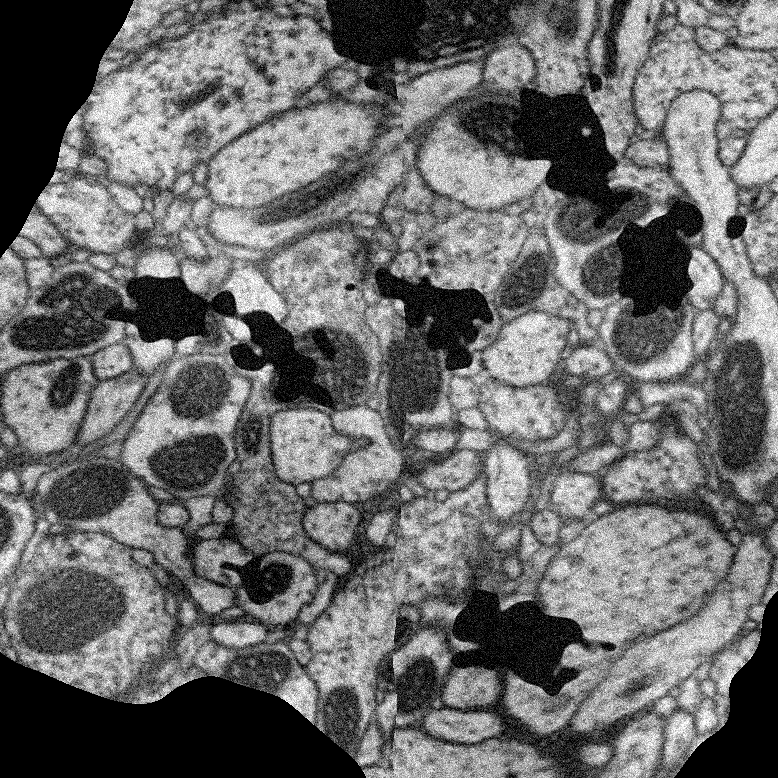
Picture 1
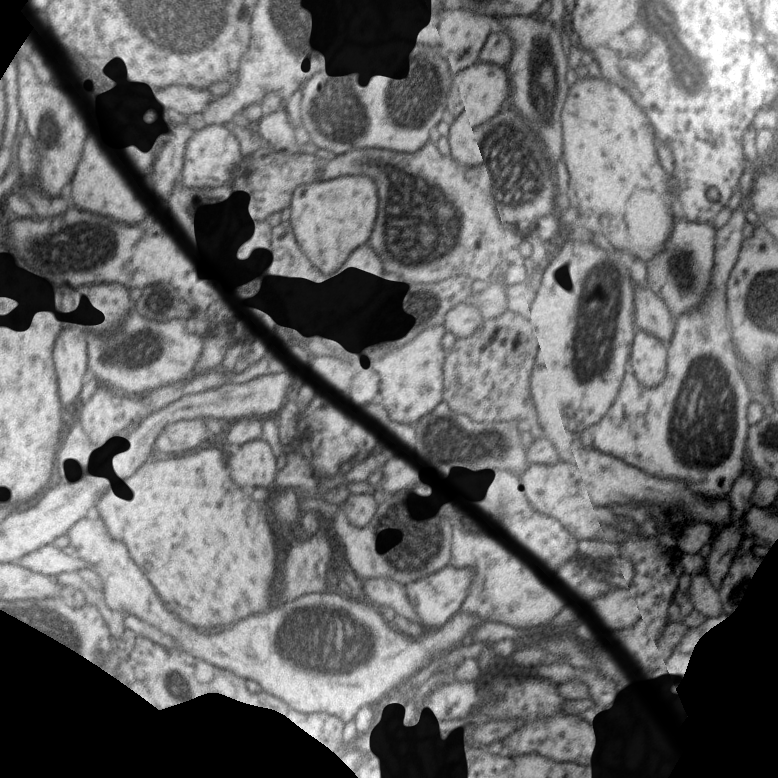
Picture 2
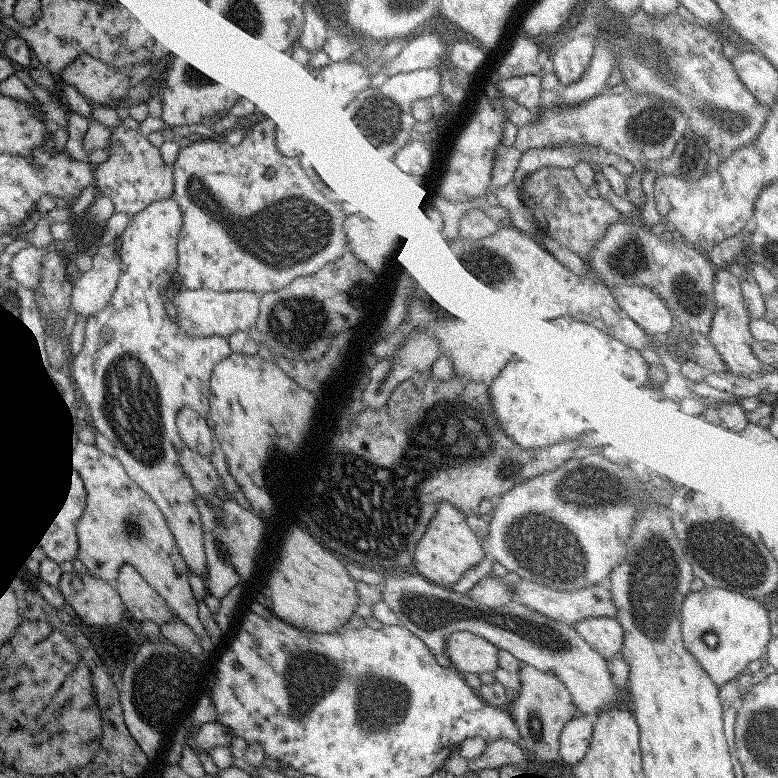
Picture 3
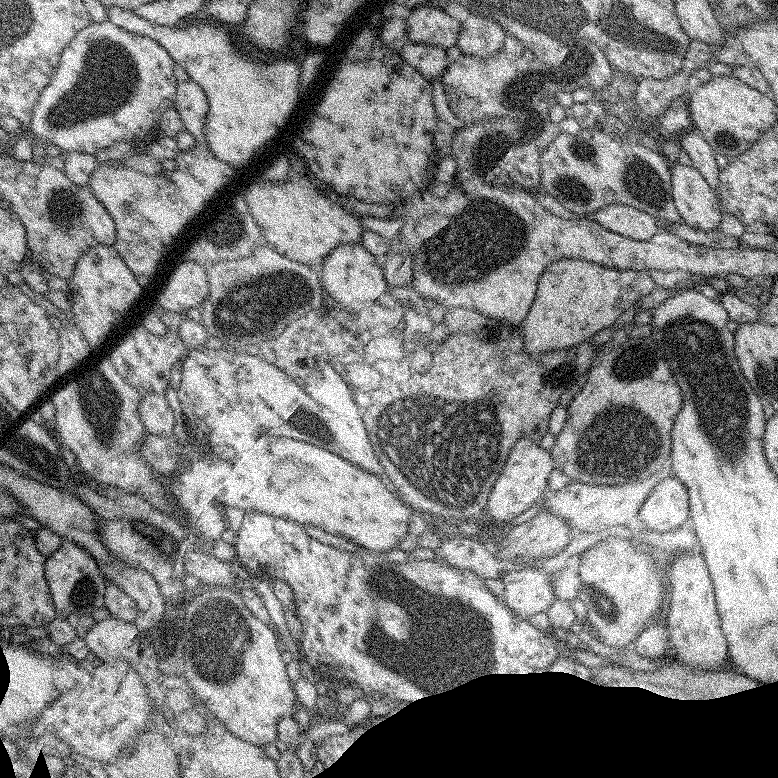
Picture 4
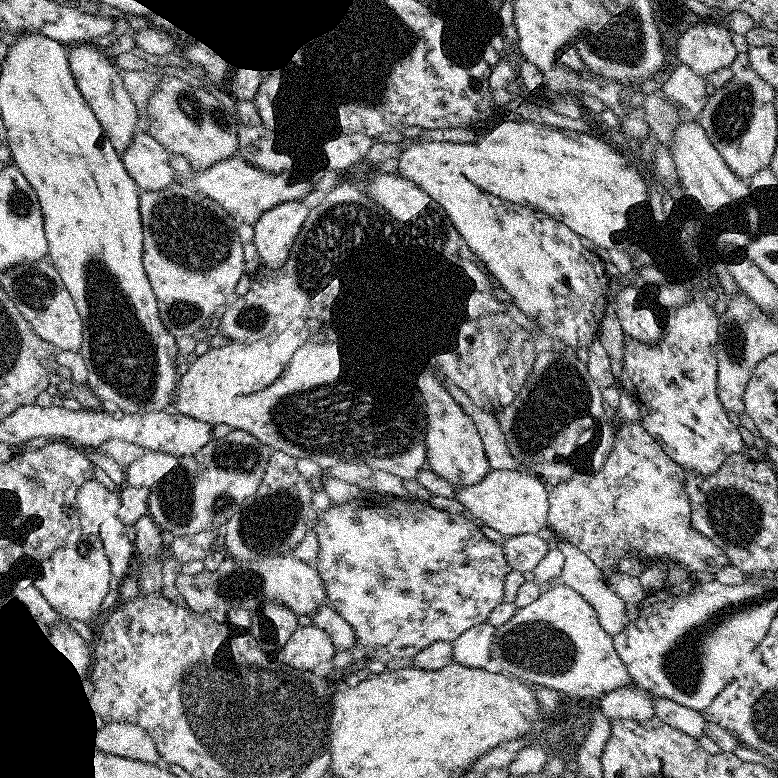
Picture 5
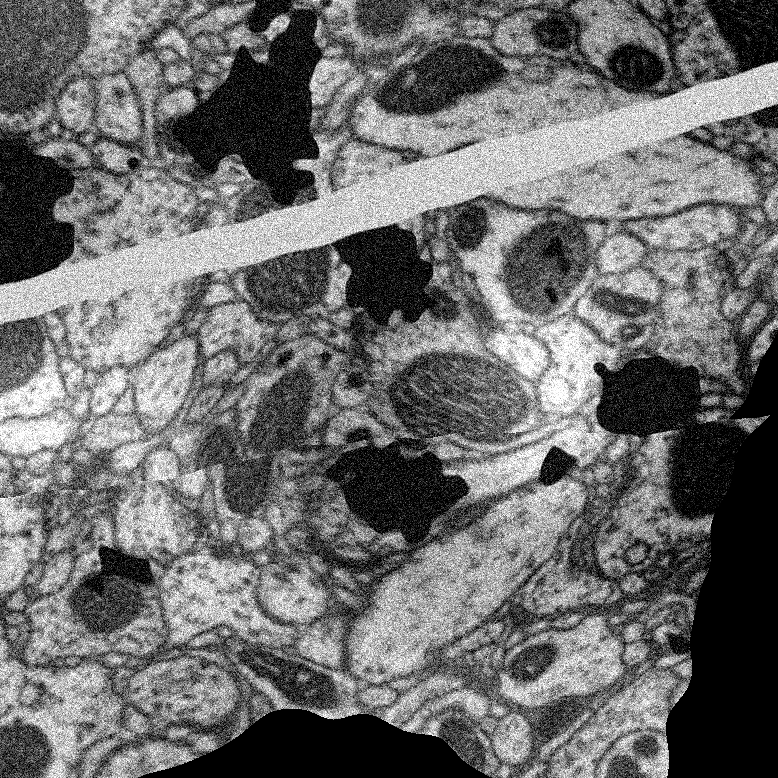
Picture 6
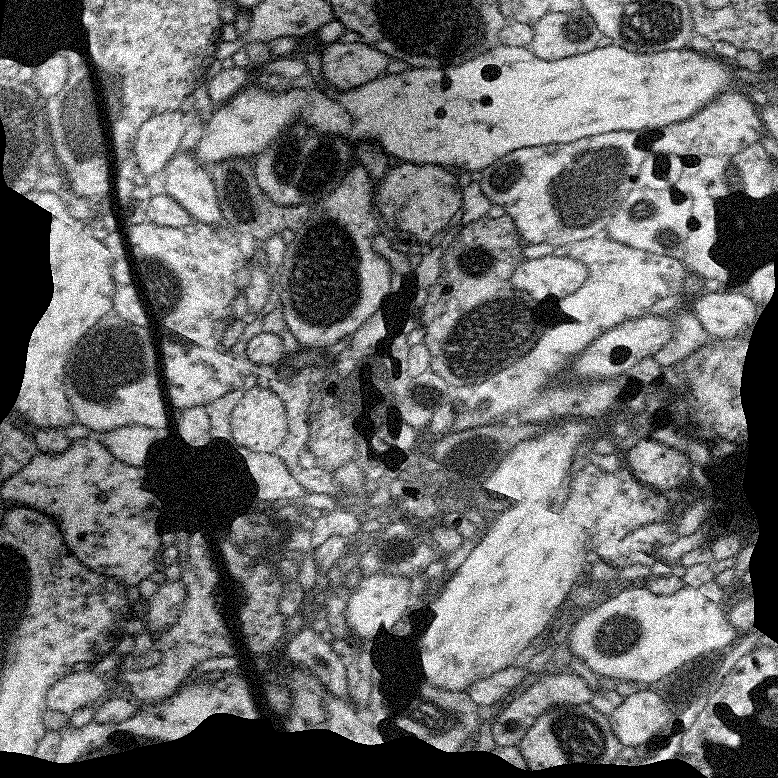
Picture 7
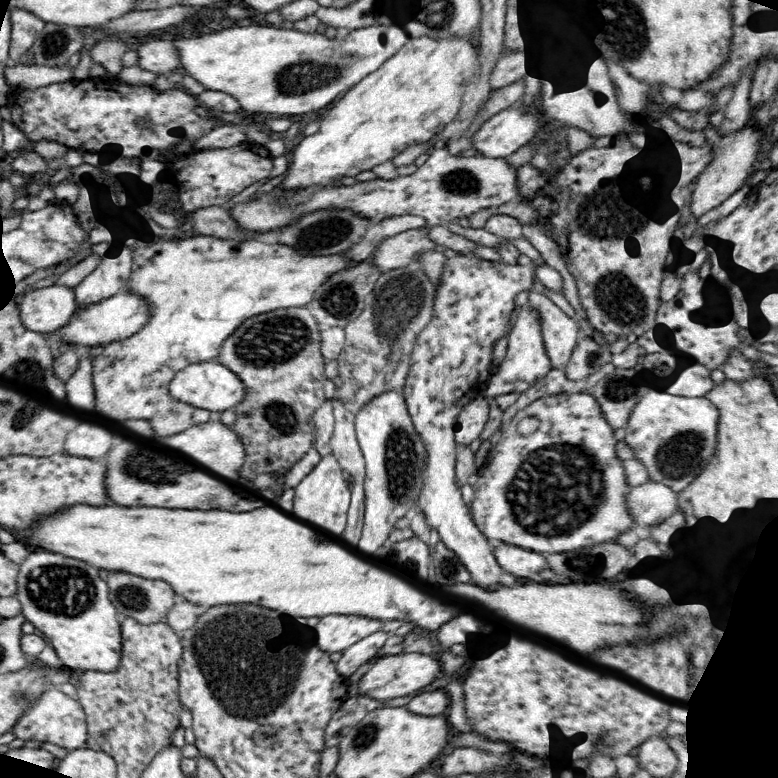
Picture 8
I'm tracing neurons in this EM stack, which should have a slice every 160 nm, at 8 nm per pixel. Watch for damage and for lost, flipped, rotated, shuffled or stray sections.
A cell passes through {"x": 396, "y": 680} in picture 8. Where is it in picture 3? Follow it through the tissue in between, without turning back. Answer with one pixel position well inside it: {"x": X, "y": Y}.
{"x": 729, "y": 334}

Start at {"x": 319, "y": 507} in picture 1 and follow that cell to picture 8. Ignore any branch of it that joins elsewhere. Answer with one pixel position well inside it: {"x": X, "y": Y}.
{"x": 339, "y": 633}

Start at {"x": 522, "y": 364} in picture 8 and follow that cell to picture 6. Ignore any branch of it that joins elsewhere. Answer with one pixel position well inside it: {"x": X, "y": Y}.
{"x": 163, "y": 385}

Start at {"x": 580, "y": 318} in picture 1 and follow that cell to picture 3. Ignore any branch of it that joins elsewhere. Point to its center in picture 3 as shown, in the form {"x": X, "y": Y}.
{"x": 293, "y": 323}

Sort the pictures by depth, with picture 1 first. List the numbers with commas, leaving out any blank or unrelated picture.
1, 2, 3, 4, 5, 6, 7, 8

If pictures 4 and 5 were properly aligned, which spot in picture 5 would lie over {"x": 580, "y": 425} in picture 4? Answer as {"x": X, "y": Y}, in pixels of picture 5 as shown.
{"x": 223, "y": 272}

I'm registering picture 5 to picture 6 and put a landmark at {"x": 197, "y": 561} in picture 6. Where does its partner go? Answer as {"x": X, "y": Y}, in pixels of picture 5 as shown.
{"x": 650, "y": 430}

